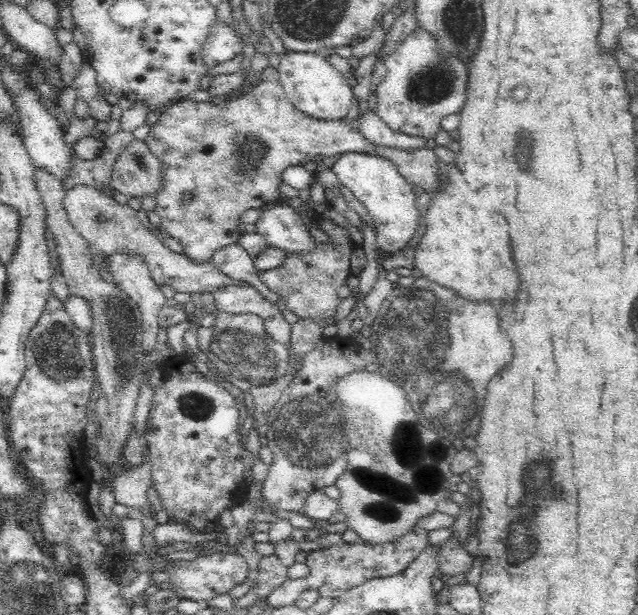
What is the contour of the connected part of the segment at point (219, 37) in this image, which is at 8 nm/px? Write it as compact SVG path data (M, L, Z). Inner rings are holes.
M216 23L211 27L211 33L207 36L202 48L202 62L205 63L206 71L213 69L218 63L230 61L234 55L242 53L240 49L244 41L240 41L230 25Z

